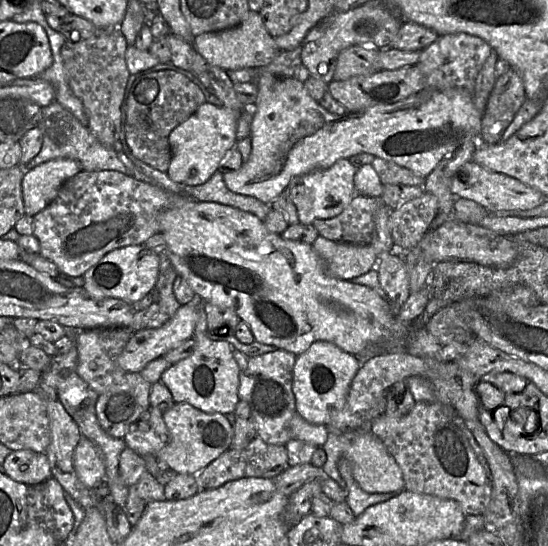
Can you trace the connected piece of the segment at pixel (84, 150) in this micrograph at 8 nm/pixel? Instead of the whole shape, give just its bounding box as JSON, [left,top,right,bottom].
[18,101,133,177]

